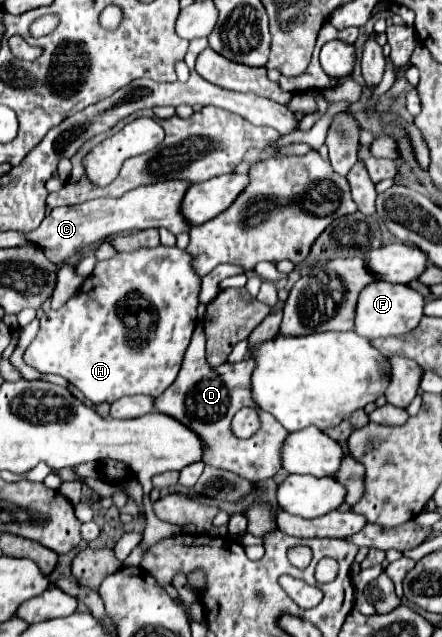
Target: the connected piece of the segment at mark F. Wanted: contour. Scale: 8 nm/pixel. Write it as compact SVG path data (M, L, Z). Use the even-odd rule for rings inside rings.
M374 279L358 295L354 331L364 339L404 335L404 333L410 333L412 327L420 323L420 319L424 315L422 309L424 309L424 297L418 291L408 289L406 285L388 283L384 279Z

